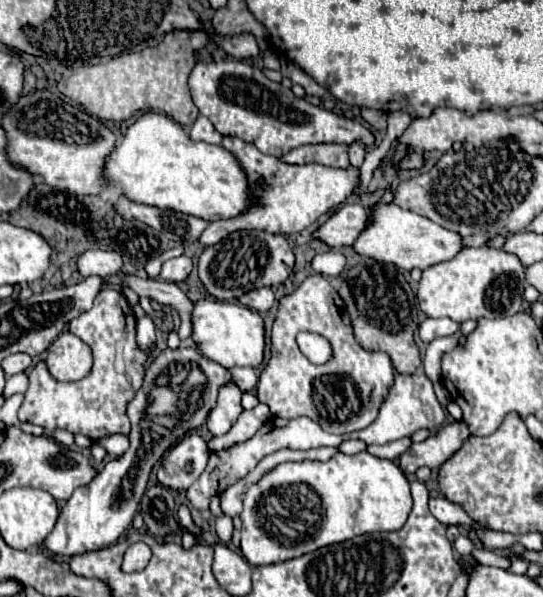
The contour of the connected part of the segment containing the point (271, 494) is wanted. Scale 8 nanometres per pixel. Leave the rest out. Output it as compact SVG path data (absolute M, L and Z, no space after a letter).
M337 452L331 460L303 460L303 462L283 462L273 470L263 474L261 480L249 486L243 502L243 528L241 528L241 552L253 566L275 564L291 560L323 548L327 544L345 542L353 536L369 532L397 532L403 528L409 508L413 508L409 480L393 460L381 460L367 452L347 456Z

